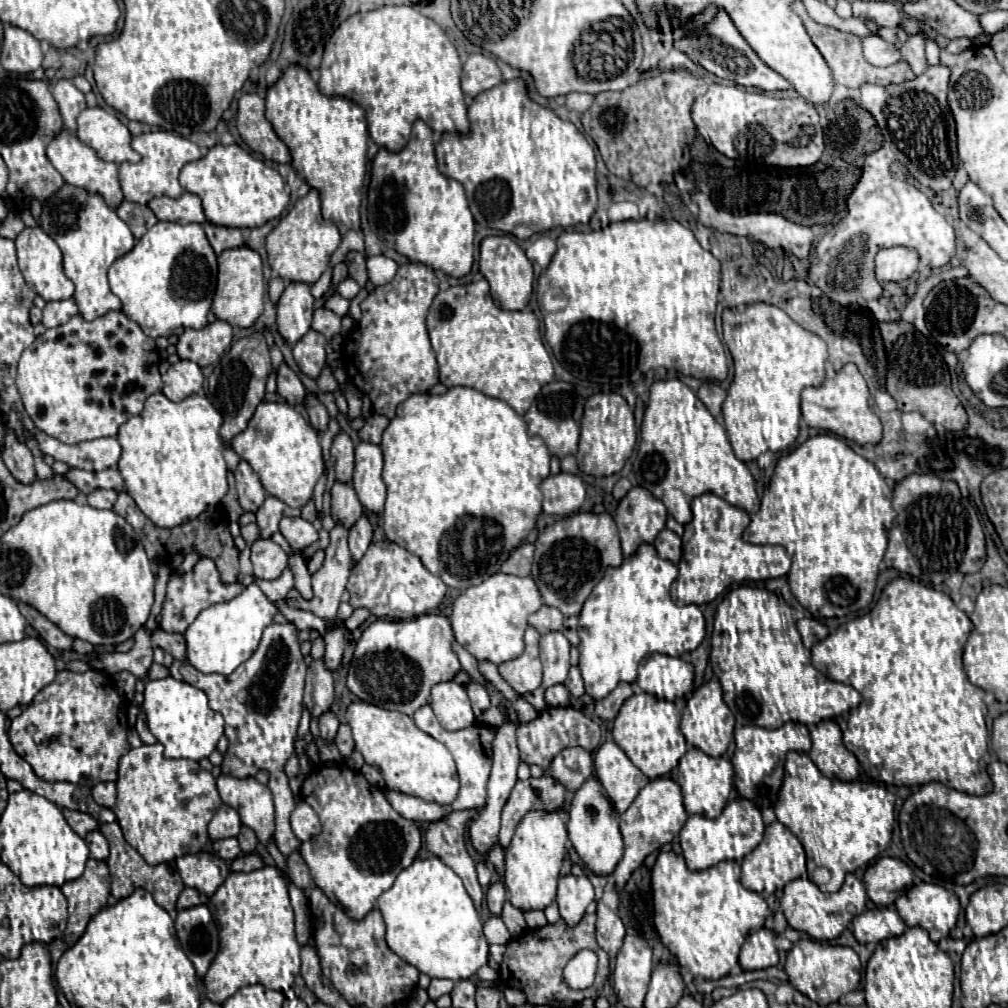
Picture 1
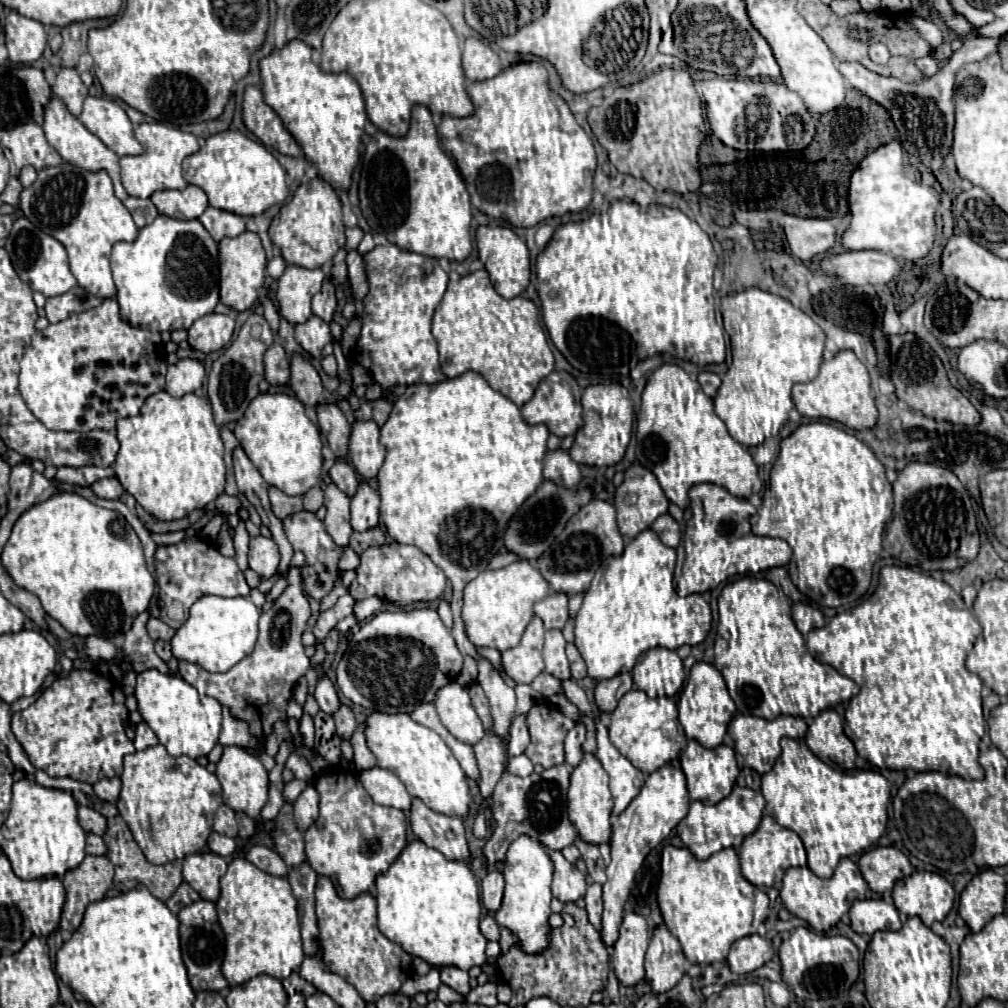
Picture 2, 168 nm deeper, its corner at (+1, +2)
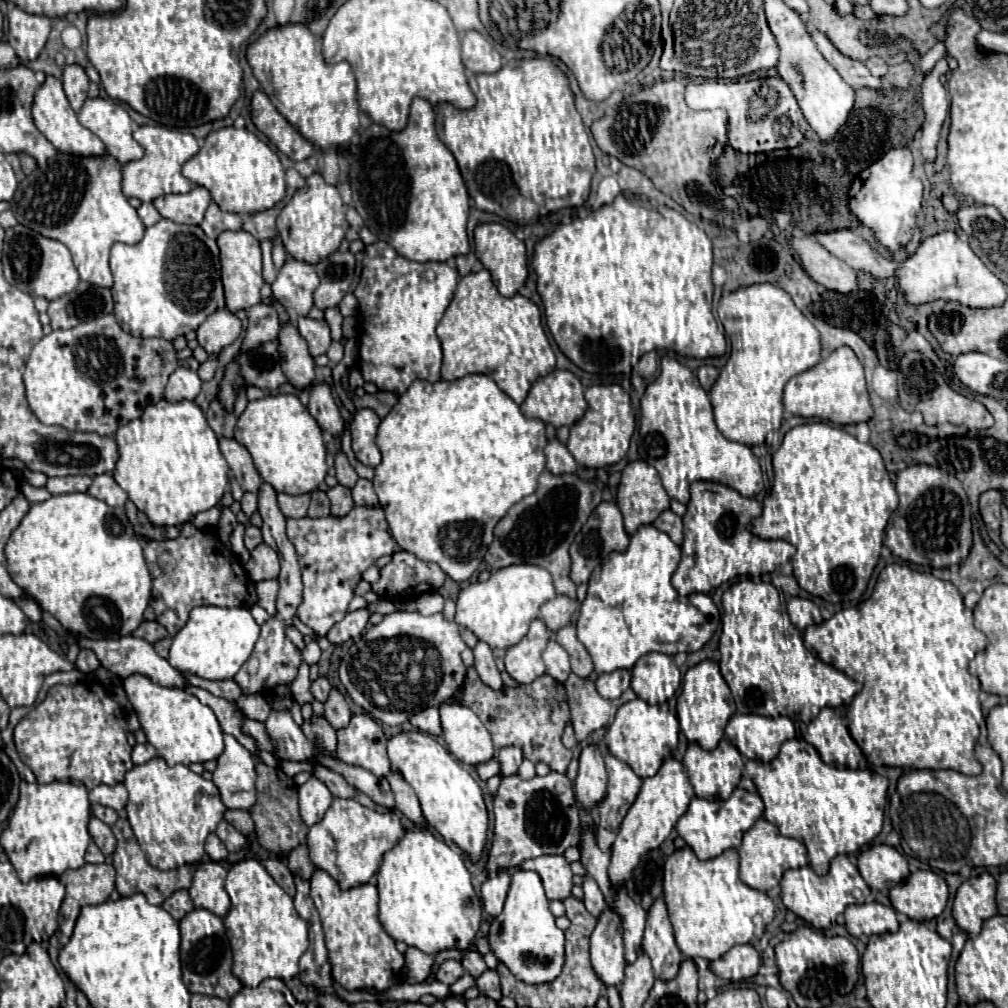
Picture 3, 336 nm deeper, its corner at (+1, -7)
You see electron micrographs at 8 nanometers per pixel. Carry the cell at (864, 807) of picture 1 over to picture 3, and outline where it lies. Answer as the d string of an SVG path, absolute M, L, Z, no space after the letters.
M804 740L784 742L780 748L780 754L768 764L758 764L758 762L748 760L744 774L750 776L758 788L758 794L766 806L764 818L770 824L778 826L782 836L802 840L802 844L808 850L810 866L818 876L826 876L830 862L836 856L840 856L840 854L848 856L848 854L860 852L882 830L888 778L876 774L874 770L840 770L834 766L828 766L820 760L816 748Z

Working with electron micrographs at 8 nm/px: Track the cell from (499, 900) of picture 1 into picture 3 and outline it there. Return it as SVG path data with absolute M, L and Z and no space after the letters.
M506 870L490 876L482 884L482 904L490 916L498 916L502 912L502 906L508 894L508 886L510 886L510 872Z

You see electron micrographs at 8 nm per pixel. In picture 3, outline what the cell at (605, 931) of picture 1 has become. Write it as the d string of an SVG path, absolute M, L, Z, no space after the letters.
M584 876L584 886L582 886L582 890L584 890L584 906L586 906L586 910L588 910L594 918L598 918L598 916L602 914L602 910L606 908L606 900L604 900L604 896L602 896L602 890L598 888L598 884L594 882L592 876Z

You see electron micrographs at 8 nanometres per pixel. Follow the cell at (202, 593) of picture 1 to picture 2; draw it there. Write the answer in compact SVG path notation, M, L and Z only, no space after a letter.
M200 535L186 537L176 545L158 545L154 553L156 565L156 583L158 583L158 607L160 619L178 629L188 619L188 609L192 603L204 595L220 597L246 597L250 587L246 585L244 573L238 569L232 557L224 557L216 545Z

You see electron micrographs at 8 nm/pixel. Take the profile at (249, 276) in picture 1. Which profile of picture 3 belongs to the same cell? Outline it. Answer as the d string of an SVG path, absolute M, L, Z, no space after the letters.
M244 230L222 232L218 236L218 248L220 248L220 272L222 272L224 294L226 294L226 308L230 312L250 310L252 306L256 306L260 302L260 288L264 284L260 242Z

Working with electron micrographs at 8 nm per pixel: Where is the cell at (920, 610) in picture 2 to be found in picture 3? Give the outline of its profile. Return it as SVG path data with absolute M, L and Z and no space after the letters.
M908 564L886 566L874 586L872 596L856 608L842 610L822 622L806 628L804 644L822 662L844 672L862 684L862 692L852 700L848 710L850 734L862 748L872 766L892 766L910 770L956 770L966 776L978 776L982 764L974 758L980 710L980 682L970 676L968 662L976 650L984 650L986 636L976 630L972 610L962 602L952 582L924 574Z

